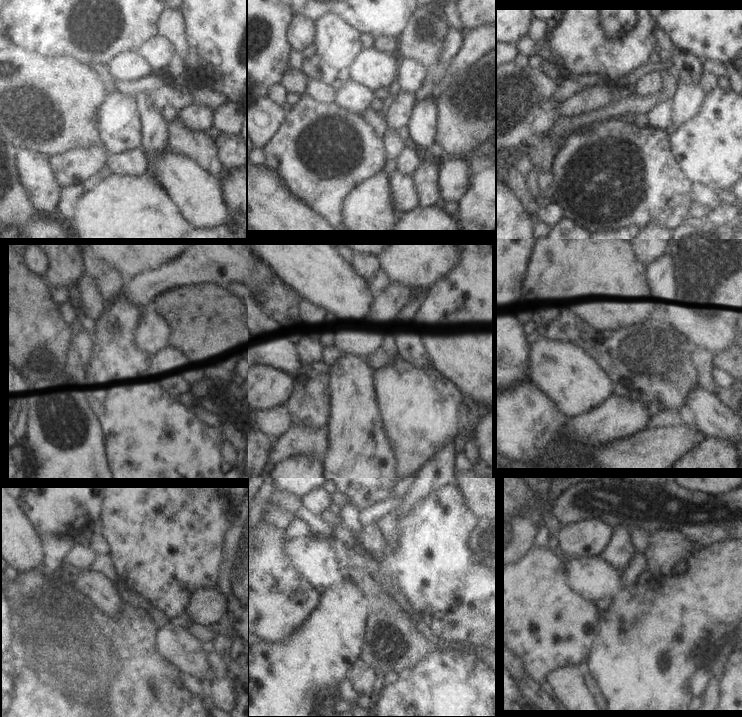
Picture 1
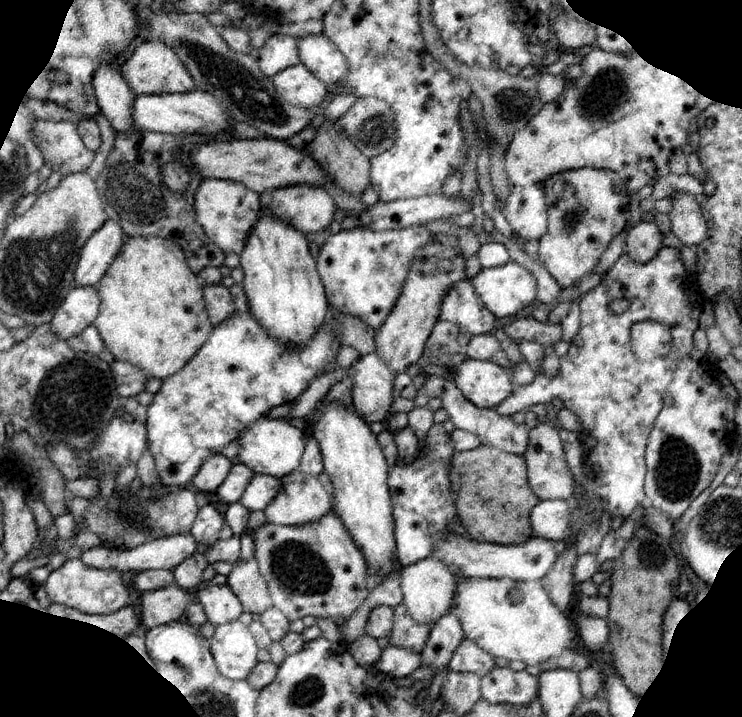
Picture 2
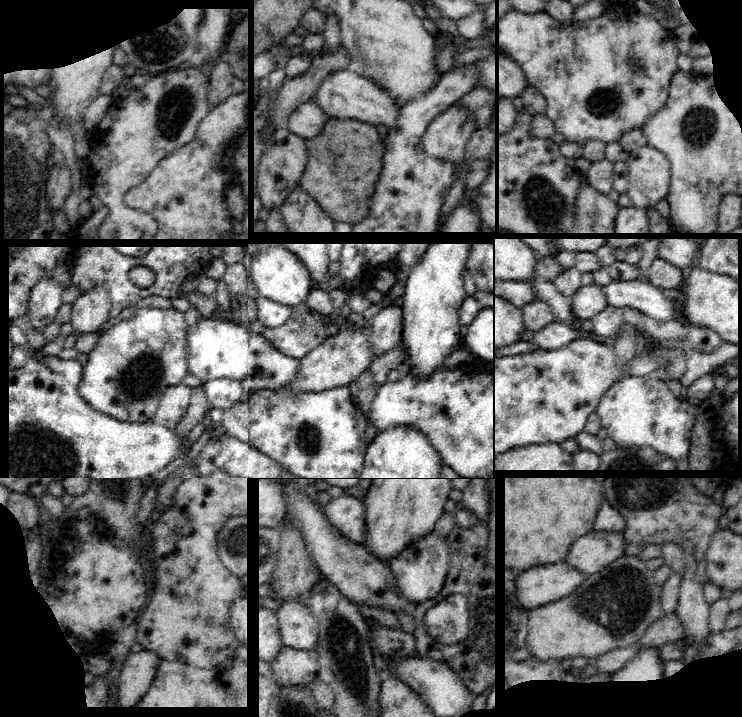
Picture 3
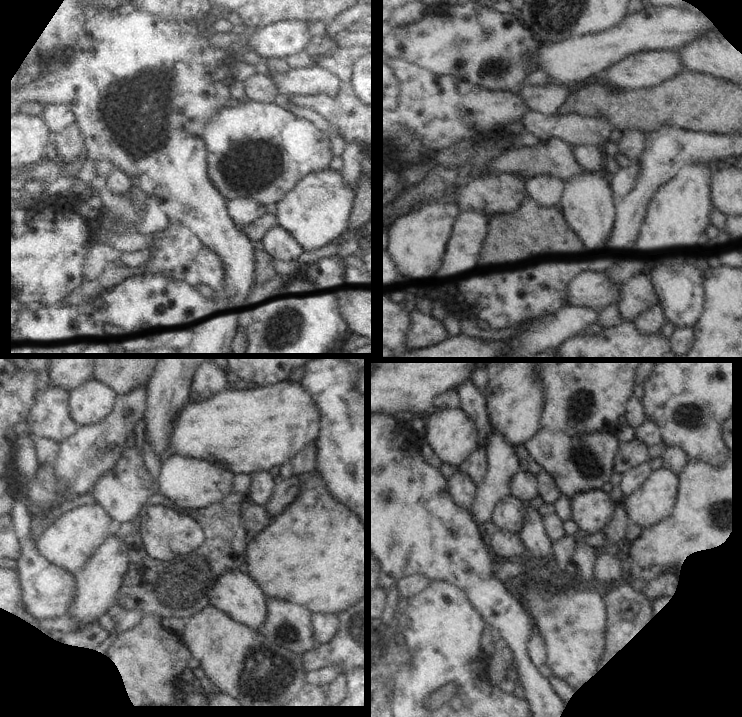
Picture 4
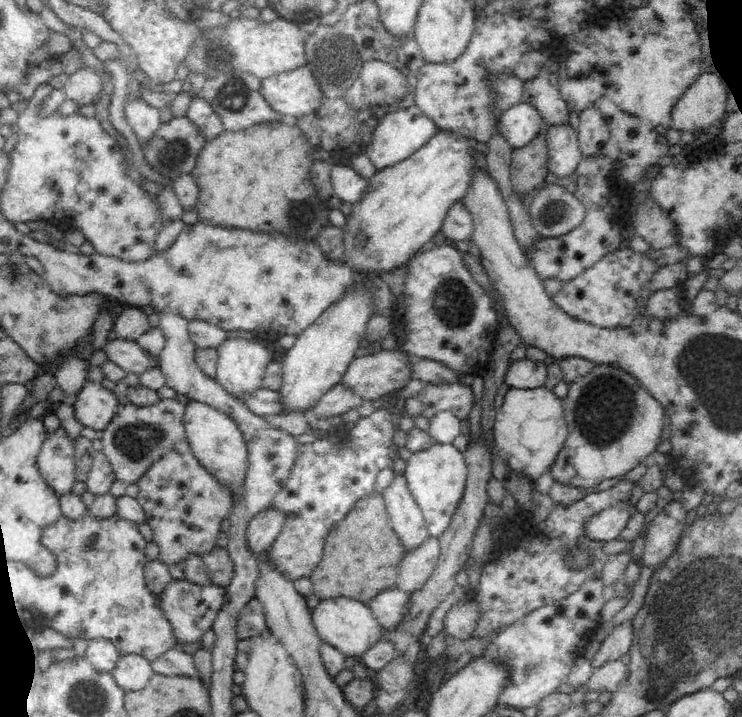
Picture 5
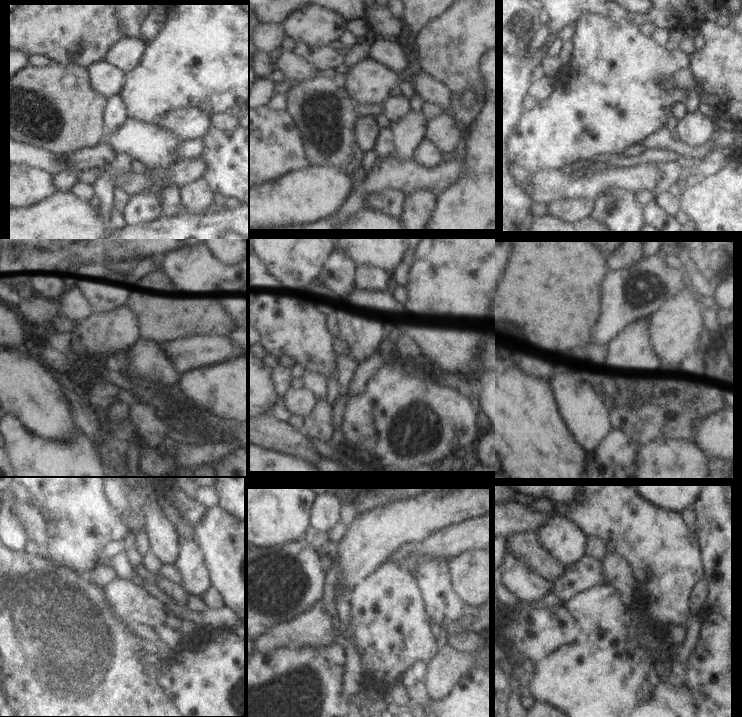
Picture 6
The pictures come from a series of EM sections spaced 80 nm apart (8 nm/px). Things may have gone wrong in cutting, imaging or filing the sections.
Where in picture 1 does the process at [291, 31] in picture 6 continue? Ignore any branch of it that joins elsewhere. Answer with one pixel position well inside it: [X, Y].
[340, 44]

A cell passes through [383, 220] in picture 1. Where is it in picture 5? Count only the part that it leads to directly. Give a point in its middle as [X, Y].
[216, 439]

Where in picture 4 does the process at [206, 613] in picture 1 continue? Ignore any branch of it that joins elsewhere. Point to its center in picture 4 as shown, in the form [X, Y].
[295, 82]

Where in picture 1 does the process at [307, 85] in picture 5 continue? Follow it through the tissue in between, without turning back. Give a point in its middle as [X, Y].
[661, 275]

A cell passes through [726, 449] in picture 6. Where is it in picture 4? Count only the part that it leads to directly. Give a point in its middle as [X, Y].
[98, 580]

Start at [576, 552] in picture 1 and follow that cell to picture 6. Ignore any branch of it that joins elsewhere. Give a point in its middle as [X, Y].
[566, 542]

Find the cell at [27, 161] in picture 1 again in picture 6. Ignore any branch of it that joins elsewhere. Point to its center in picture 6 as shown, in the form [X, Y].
[22, 186]

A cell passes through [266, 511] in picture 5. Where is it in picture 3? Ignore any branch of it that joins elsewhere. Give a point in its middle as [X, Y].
[446, 139]

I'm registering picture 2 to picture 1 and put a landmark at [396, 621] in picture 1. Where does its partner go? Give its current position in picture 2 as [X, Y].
[493, 119]

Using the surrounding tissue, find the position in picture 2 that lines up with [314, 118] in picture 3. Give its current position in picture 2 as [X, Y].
[550, 522]

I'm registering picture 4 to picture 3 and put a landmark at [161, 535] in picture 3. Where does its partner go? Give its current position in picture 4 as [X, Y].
[117, 281]

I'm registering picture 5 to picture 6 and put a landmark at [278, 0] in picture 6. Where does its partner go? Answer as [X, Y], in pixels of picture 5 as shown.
[36, 511]

